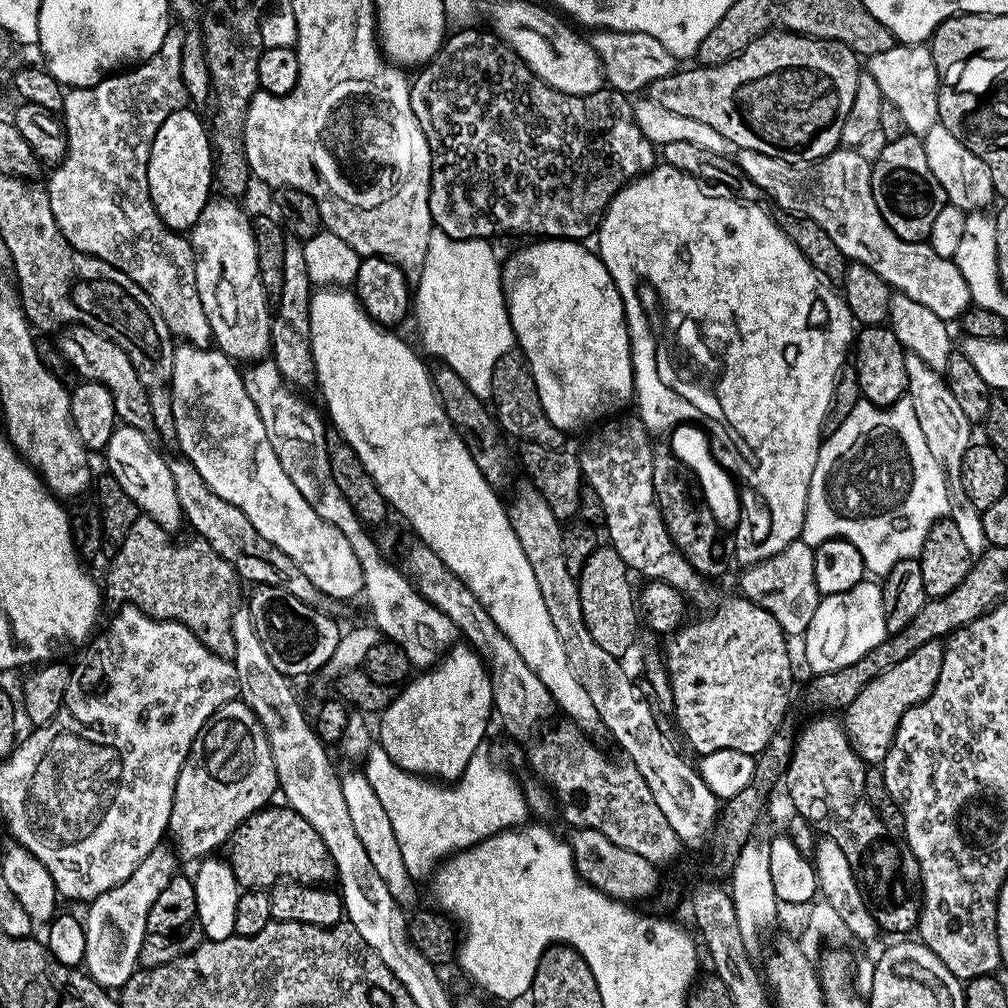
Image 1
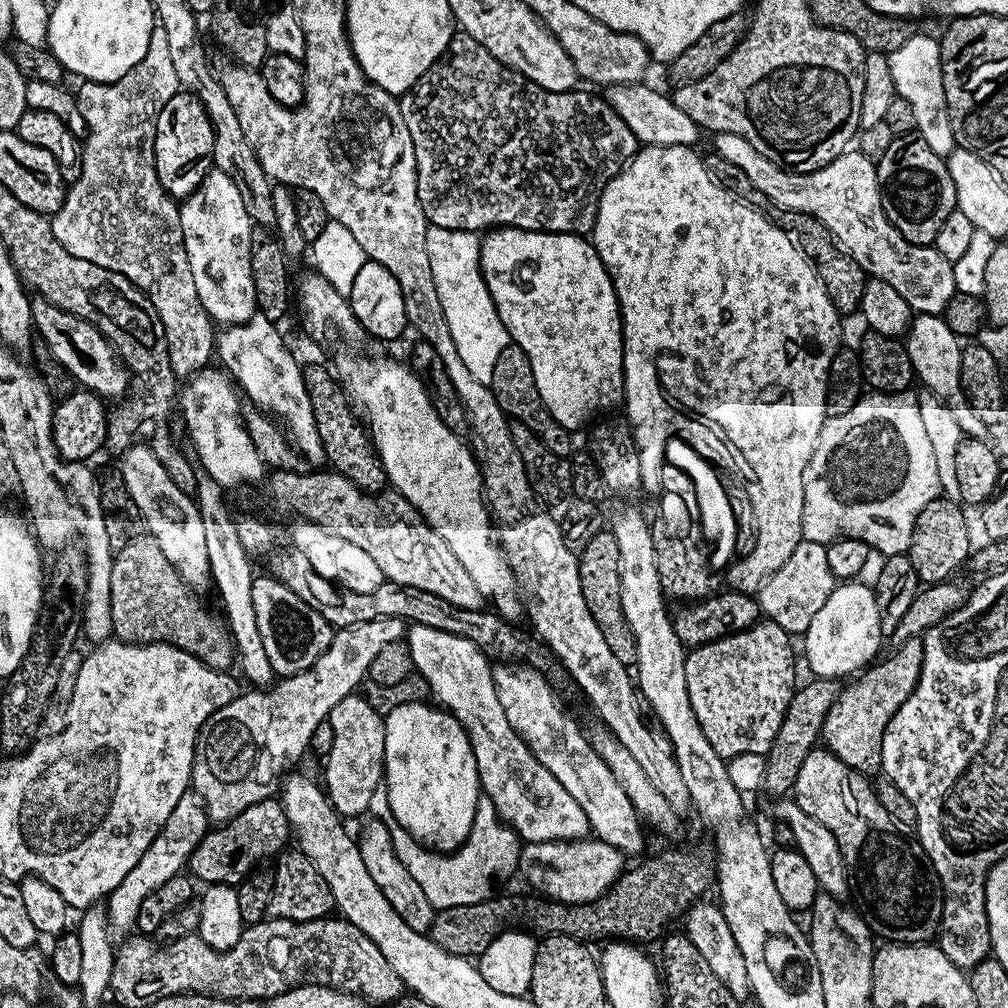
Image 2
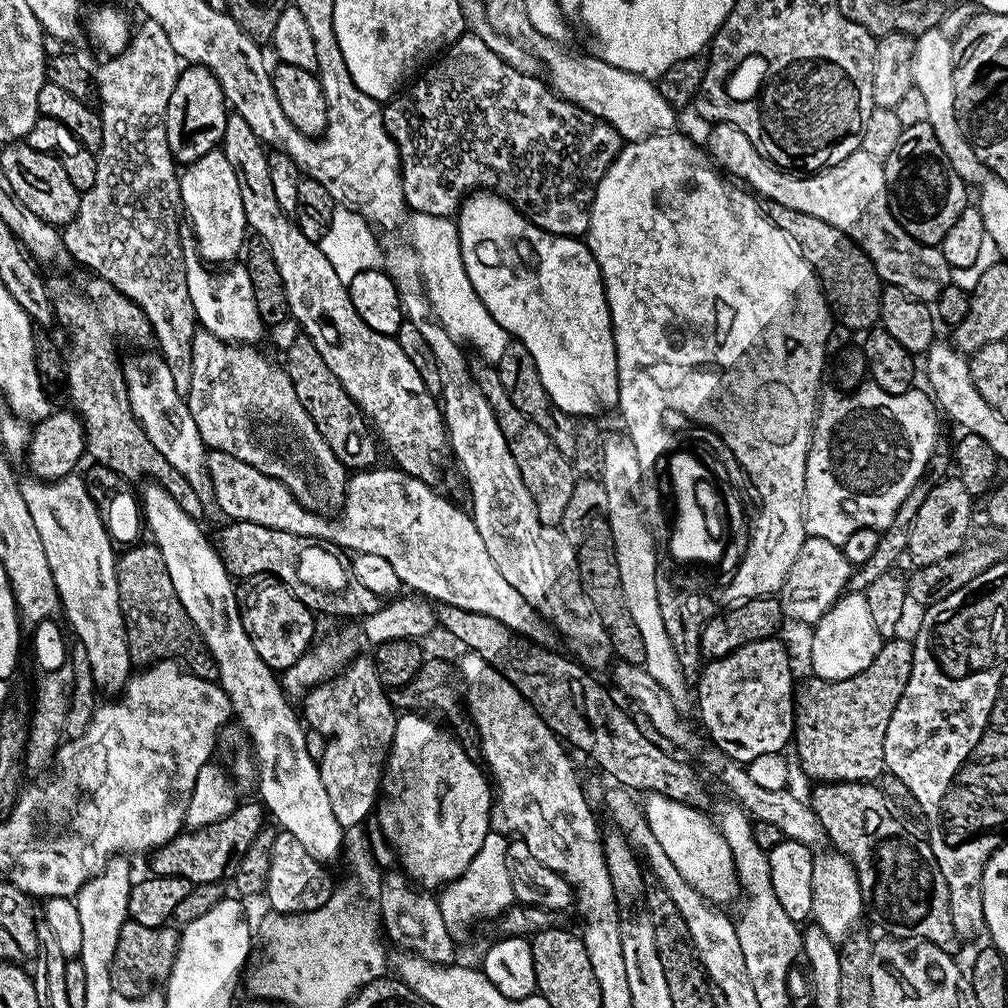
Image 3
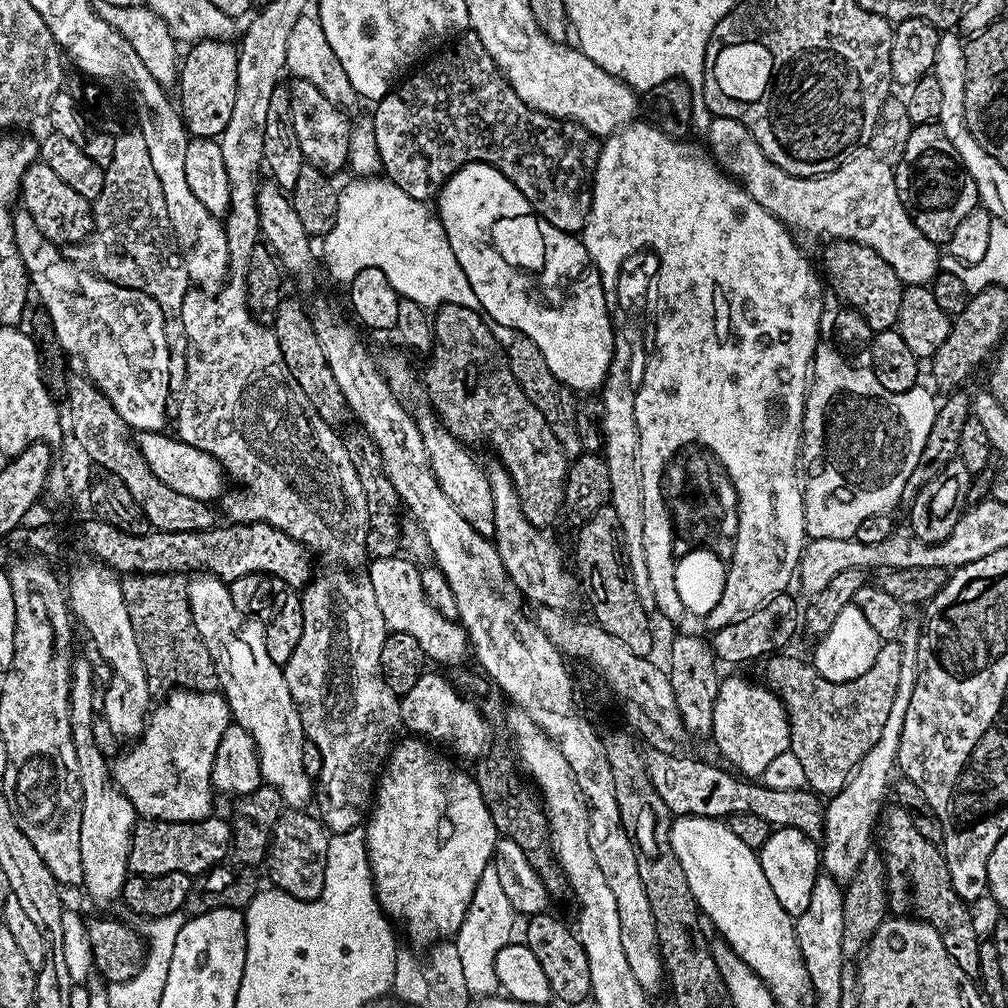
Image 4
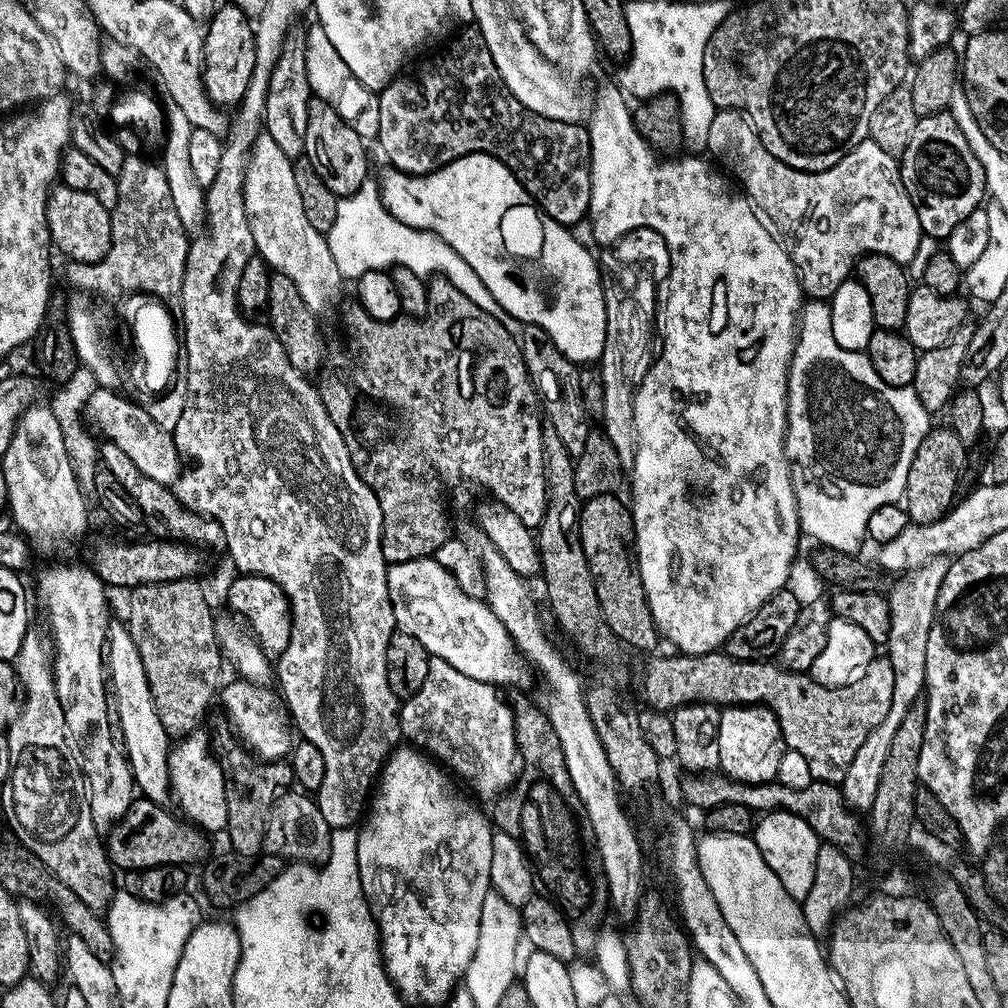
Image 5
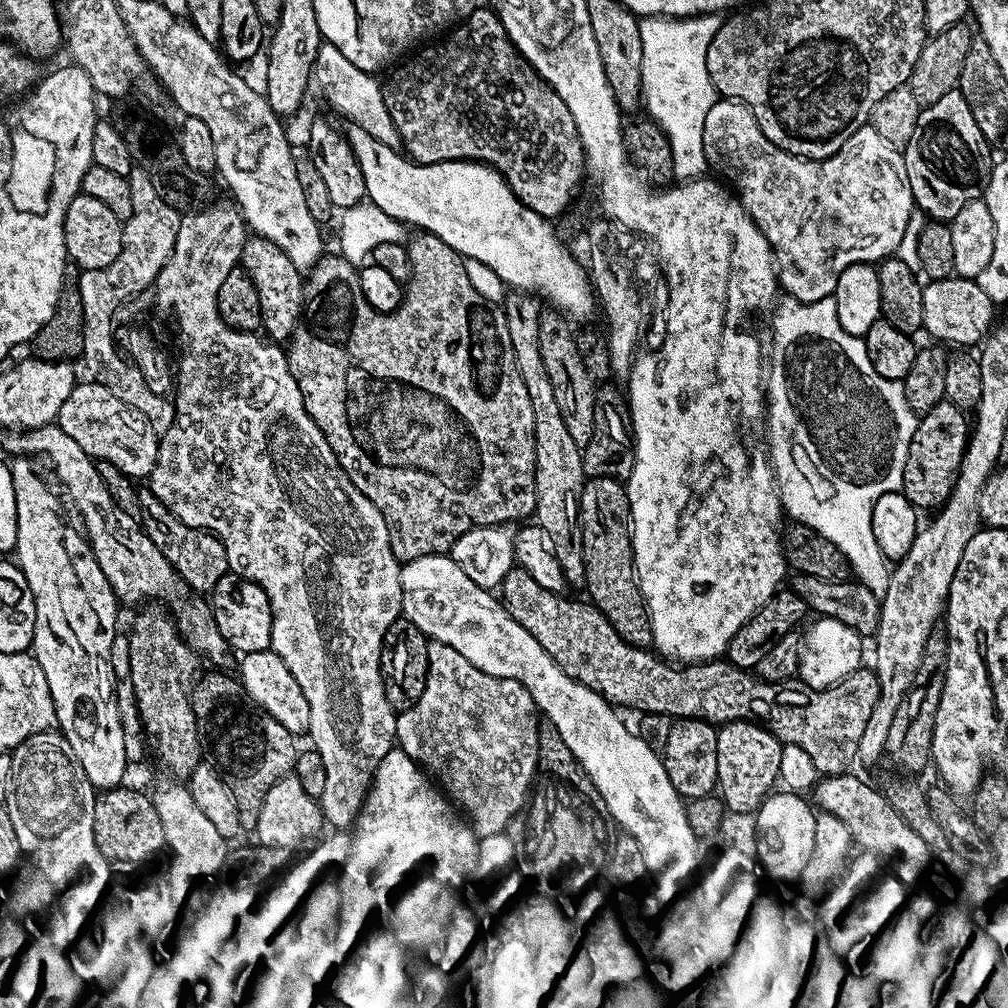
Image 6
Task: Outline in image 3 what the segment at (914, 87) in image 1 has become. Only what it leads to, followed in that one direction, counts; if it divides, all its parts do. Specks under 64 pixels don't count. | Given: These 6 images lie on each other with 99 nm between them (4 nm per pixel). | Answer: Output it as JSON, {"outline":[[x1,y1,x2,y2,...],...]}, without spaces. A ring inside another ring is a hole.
{"outline":[[931,28,915,37,916,53,912,63,912,82,915,88,922,90,926,98,928,125,934,130,934,138,942,146,950,166,965,182,981,179,982,165,976,158,976,151,966,142,962,130,956,121,956,99,954,98,954,54,953,37,947,36,941,28],[980,176,980,177,979,177]]}

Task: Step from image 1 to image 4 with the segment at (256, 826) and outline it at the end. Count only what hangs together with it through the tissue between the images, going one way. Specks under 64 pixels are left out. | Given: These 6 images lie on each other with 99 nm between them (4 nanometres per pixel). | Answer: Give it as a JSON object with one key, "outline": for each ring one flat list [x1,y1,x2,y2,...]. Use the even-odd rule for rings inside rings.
{"outline":[[219,815,207,816,205,820,189,823,170,822,169,820,141,819,132,832,132,849,128,855,128,871,138,876,161,876,177,873,180,876,197,877,201,872,223,865,229,859,232,846,232,826,227,819,219,820]]}

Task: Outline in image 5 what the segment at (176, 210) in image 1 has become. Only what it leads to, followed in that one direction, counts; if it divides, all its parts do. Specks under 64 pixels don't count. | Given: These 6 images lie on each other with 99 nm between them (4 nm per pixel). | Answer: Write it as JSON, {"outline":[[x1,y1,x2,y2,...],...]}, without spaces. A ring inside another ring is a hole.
{"outline":[[224,2,212,13,202,33,205,94,213,104,221,109,231,109,233,106,239,105,240,99,246,94,246,86,250,86,250,74,254,74,254,38,256,34,253,21,242,10,238,10,238,6]]}

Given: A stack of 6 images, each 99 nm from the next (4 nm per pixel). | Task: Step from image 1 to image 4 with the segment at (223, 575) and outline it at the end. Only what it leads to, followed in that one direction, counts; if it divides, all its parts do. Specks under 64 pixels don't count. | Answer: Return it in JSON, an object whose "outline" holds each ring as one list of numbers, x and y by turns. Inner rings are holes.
{"outline":[[163,572,162,574,128,574,120,580,122,586,122,598,126,598,126,610,130,614,130,626,134,626,134,638,138,642,138,654,142,654,142,666,146,666,146,678,148,686,156,694,167,694,173,690,185,692,214,692,220,687,218,670,214,666,214,658,210,658,210,650,206,650,206,642,202,642,202,634,198,634,198,626,194,626,194,618,188,601,188,580,183,575]]}

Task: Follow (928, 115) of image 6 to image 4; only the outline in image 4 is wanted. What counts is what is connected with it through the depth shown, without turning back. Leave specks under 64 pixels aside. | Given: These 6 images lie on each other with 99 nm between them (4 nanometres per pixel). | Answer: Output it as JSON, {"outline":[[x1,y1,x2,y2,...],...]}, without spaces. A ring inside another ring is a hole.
{"outline":[[939,123,913,127,906,150,894,165,894,171,900,201,904,203,904,209,910,214,914,226,922,230,931,244,947,246,950,238,954,238,954,229,962,223,962,218,977,208,980,195,974,186,974,178,970,178]]}

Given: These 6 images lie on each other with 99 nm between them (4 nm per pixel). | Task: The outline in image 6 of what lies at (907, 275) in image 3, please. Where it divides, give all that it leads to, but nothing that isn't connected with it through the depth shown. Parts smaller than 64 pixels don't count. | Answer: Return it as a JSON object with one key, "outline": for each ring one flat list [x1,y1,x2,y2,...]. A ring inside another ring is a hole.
{"outline":[[720,98,717,99,714,106,710,106,710,114,706,114,706,126,702,134,702,142,704,143,704,153,708,159,709,169,713,173,721,172,721,174,716,174,719,174,731,185,744,211,756,221,757,226,762,230,762,234,770,242,773,257,778,265,779,287,783,291,785,288,788,291,785,293,791,299,801,300,802,302,818,302,822,298,833,295,838,286,838,278,842,274,842,270,846,270,846,266,879,262,891,257,895,253,892,251,903,242,904,235,908,232,908,223,912,220,914,205,910,182,906,178,906,162,904,161,903,151,894,147,890,142,886,142,886,138,882,138,882,134,878,134,878,130,874,130,871,126,860,128,850,138,846,138,846,142,842,146,842,150,838,150,838,154,834,154,825,160,807,160,801,156,792,157,786,150,774,146,774,142,770,142,770,138,766,138,766,134,762,134,762,130,748,105,741,104,738,100]]}

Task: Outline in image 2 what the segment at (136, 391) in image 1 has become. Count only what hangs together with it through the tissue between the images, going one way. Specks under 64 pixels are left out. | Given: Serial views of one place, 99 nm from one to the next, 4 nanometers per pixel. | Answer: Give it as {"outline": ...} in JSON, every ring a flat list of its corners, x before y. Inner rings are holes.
{"outline":[[33,295,30,302,35,333,46,342,54,358,61,362,73,381,103,399,123,399,129,386,132,386,132,375,120,360,114,345,89,320,78,318,54,306,44,296]]}

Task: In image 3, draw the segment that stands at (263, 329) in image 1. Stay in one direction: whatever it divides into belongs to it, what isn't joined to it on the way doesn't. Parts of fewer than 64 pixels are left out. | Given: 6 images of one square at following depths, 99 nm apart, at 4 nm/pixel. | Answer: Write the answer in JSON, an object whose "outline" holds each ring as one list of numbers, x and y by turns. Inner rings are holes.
{"outline":[[222,150,202,154,194,163,179,173,180,204,188,215,187,223,197,241,197,250,205,262,228,260,232,262,245,247,244,232,249,231,246,210,242,210,242,194,238,186,238,174]]}

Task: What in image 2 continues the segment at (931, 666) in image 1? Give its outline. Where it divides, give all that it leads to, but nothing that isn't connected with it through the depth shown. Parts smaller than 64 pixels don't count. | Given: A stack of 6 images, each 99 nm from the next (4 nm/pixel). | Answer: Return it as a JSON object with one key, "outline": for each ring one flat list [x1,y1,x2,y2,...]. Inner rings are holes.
{"outline":[[921,637,910,638,910,642,897,644,891,650,893,652,884,661,881,659,865,667,850,682,853,684,847,683,834,706,830,706,830,714,826,714,822,733,823,747,856,772,876,774,881,771,882,738,886,734,886,726,890,718,894,718,902,702,910,698,922,674,924,642]]}

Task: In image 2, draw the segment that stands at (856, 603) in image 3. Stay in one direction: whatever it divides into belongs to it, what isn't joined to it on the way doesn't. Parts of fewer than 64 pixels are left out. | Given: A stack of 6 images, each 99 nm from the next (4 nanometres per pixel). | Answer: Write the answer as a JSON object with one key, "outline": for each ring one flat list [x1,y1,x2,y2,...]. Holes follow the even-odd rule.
{"outline":[[840,582,832,589,830,598,826,598,826,606,810,618,810,626,802,634,804,640,804,656,808,659,808,668,816,678,845,678,859,673,865,666,877,659,876,651,880,648,880,619,878,618,878,602,875,591,861,582]]}

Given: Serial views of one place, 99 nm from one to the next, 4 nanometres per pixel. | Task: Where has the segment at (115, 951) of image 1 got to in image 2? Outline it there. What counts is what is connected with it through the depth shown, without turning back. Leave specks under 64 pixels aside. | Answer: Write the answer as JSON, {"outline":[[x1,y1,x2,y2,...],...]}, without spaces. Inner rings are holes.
{"outline":[[191,790,178,798,178,806,170,810,170,818,158,830,158,834,150,842,150,846,138,858,134,870,122,878,118,887,106,898,106,915,113,933,124,932,128,934,136,928,138,918,138,906,146,899,146,894,151,894,162,886,162,882,170,882,170,878,181,875,192,851,198,846,198,842,210,831,210,821,204,805,200,803,200,796]]}

